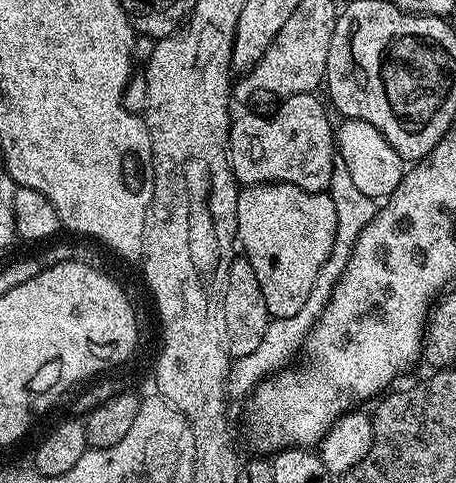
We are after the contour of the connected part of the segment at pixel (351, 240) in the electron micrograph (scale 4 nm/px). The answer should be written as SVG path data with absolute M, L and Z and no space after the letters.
M334 162L327 193L331 197L331 201L335 201L335 221L337 222L335 241L333 248L329 250L327 261L323 261L323 269L319 269L319 274L315 277L315 285L312 286L307 302L299 313L295 313L294 317L289 318L272 318L267 325L266 332L263 333L262 340L259 341L258 348L252 353L247 353L246 357L230 360L225 382L225 394L230 402L252 394L253 389L262 379L284 368L288 364L286 362L296 351L300 350L309 331L312 330L318 317L322 315L323 309L329 303L329 299L333 295L333 287L345 272L347 261L353 255L355 241L363 233L366 225L377 215L378 200L367 197L367 193L363 193L355 185L355 181L351 181L351 173L347 173L347 165L343 162Z

